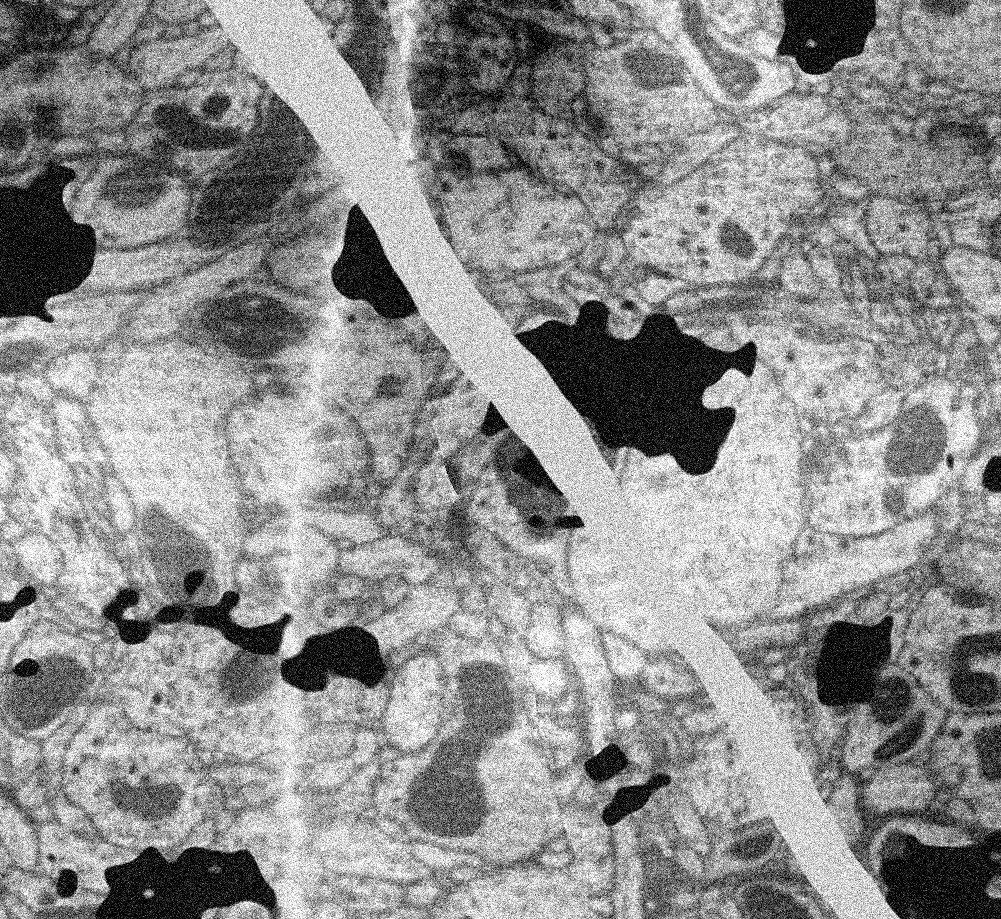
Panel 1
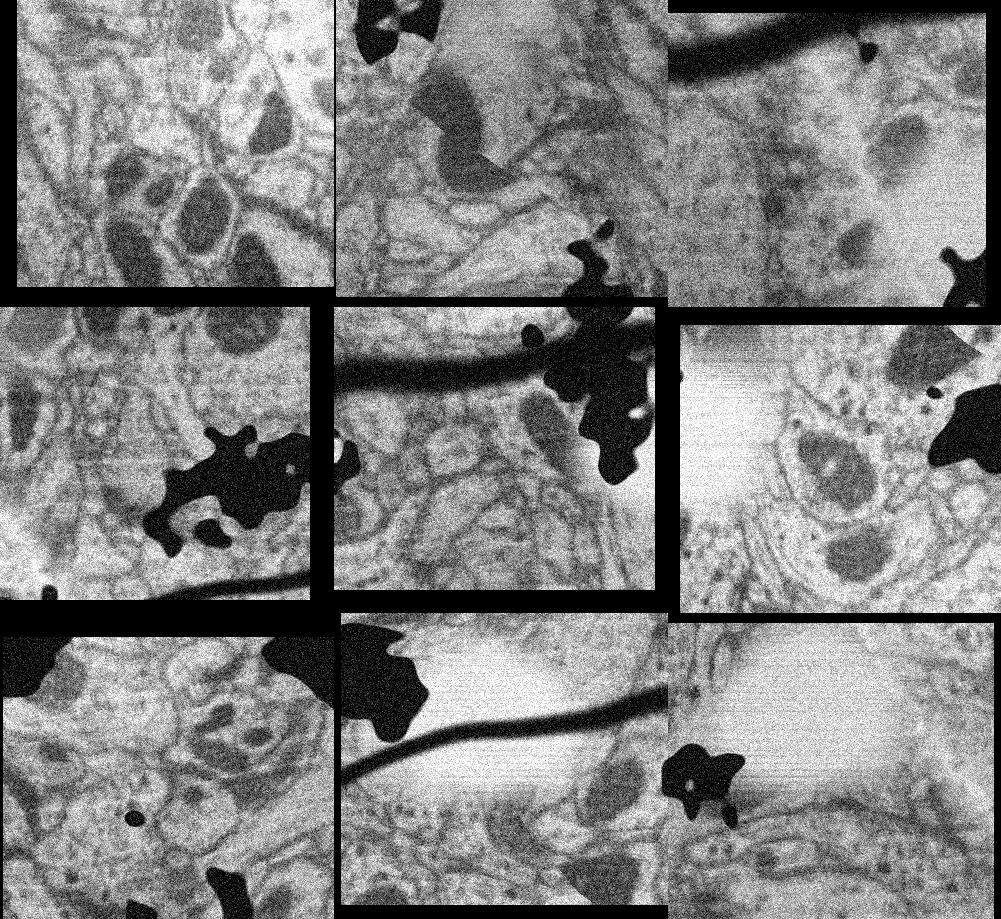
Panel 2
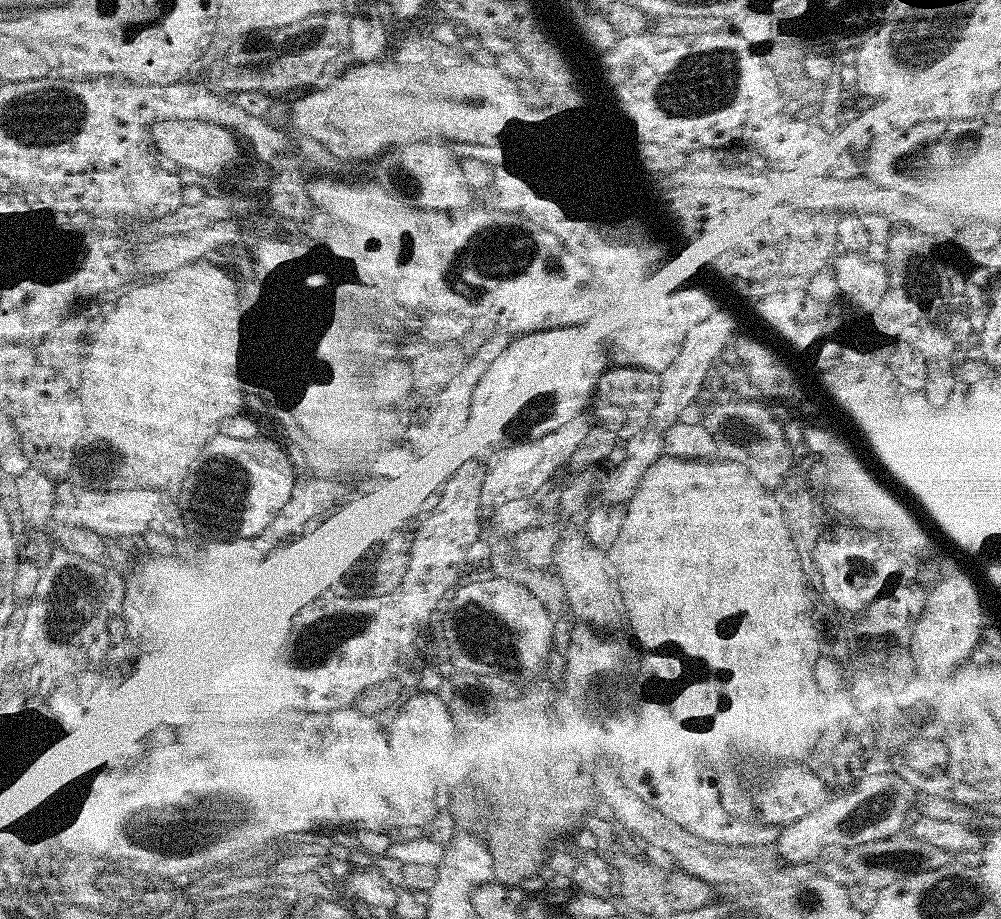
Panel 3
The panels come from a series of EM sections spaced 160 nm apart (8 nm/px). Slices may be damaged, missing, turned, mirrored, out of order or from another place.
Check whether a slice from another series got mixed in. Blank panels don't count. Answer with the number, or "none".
none

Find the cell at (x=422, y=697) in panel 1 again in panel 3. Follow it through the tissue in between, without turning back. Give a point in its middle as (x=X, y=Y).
(x=423, y=745)

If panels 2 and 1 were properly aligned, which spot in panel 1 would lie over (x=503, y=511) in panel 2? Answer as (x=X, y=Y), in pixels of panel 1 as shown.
(x=469, y=607)

